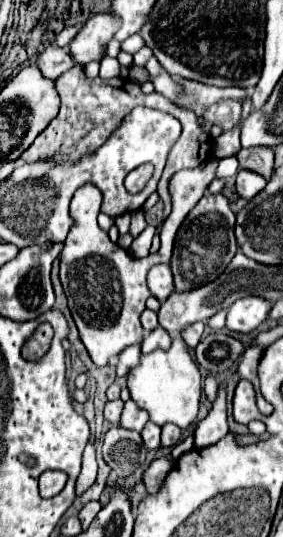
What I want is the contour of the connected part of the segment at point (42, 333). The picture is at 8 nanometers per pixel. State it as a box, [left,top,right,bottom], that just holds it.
[22,323,54,361]

